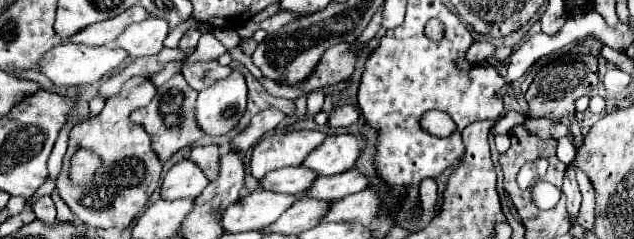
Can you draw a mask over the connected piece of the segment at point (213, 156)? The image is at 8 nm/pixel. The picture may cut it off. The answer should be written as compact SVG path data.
M208 144L208 146L196 146L188 152L186 160L194 162L208 180L214 180L218 176L218 160L220 160L220 152L216 144Z

